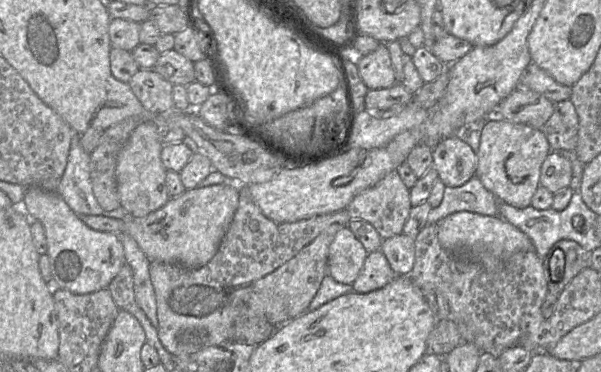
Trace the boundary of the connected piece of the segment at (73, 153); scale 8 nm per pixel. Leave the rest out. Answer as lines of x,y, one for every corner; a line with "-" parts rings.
75,132
67,165
56,192
78,216
102,215
116,219
132,217
122,206
113,211
106,211
99,205
90,177
90,154
84,151
80,143
80,134

